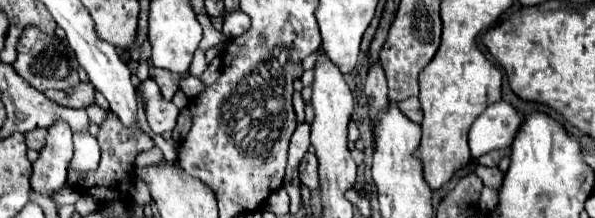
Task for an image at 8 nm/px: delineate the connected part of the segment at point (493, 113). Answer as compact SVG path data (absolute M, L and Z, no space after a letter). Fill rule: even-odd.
M505 101L489 105L473 123L469 131L471 155L479 159L481 155L497 149L509 149L521 129L523 119Z

